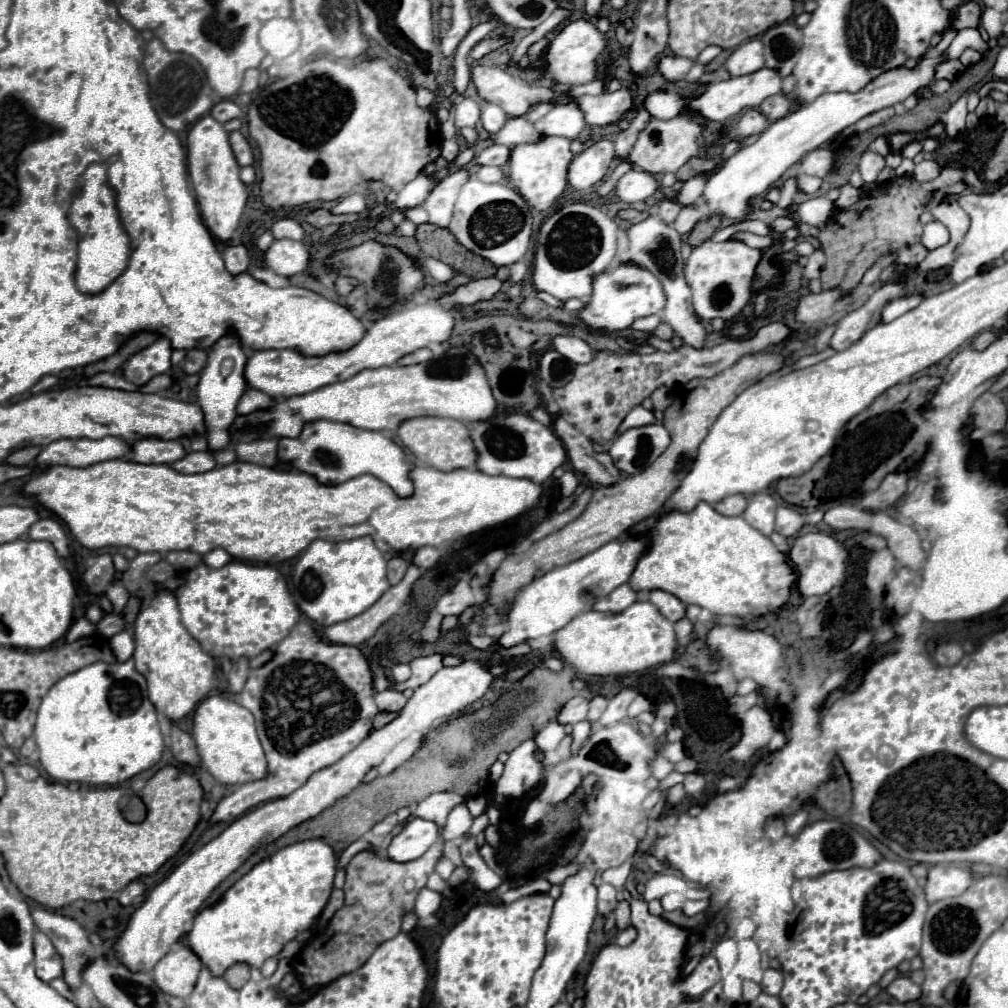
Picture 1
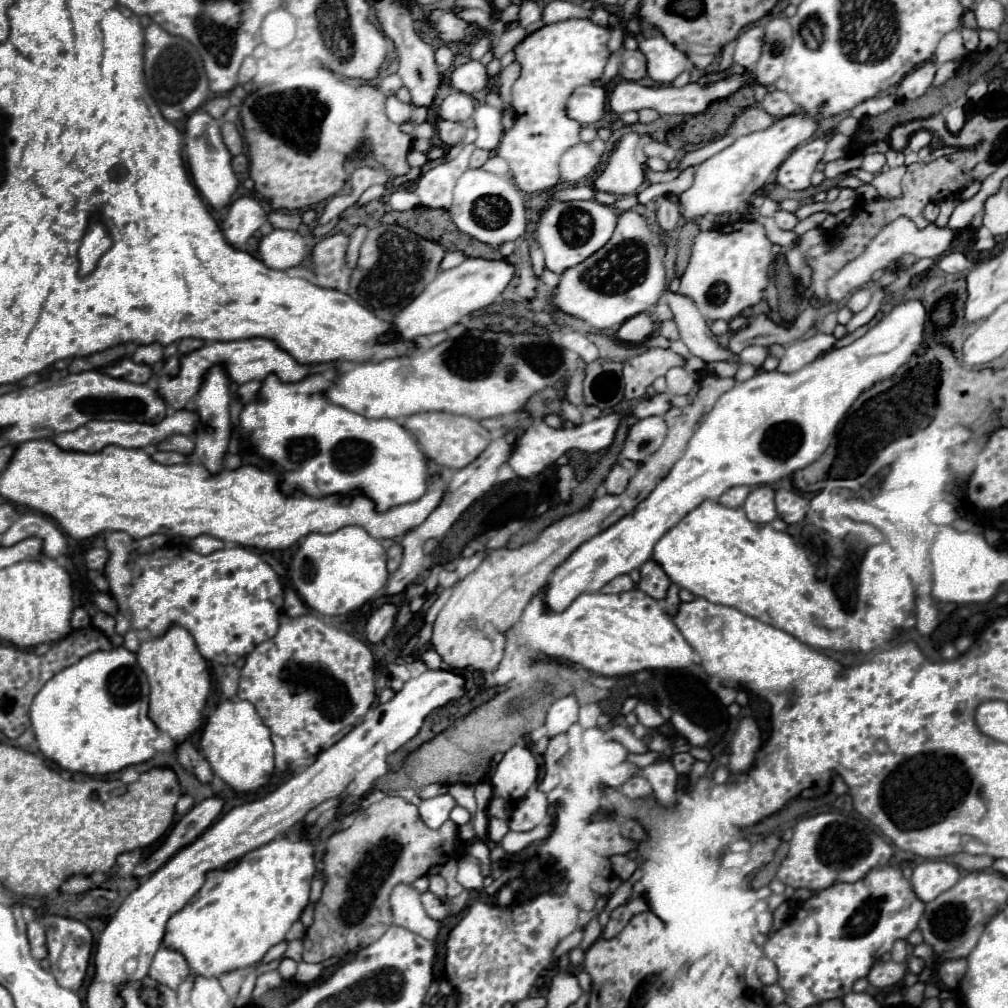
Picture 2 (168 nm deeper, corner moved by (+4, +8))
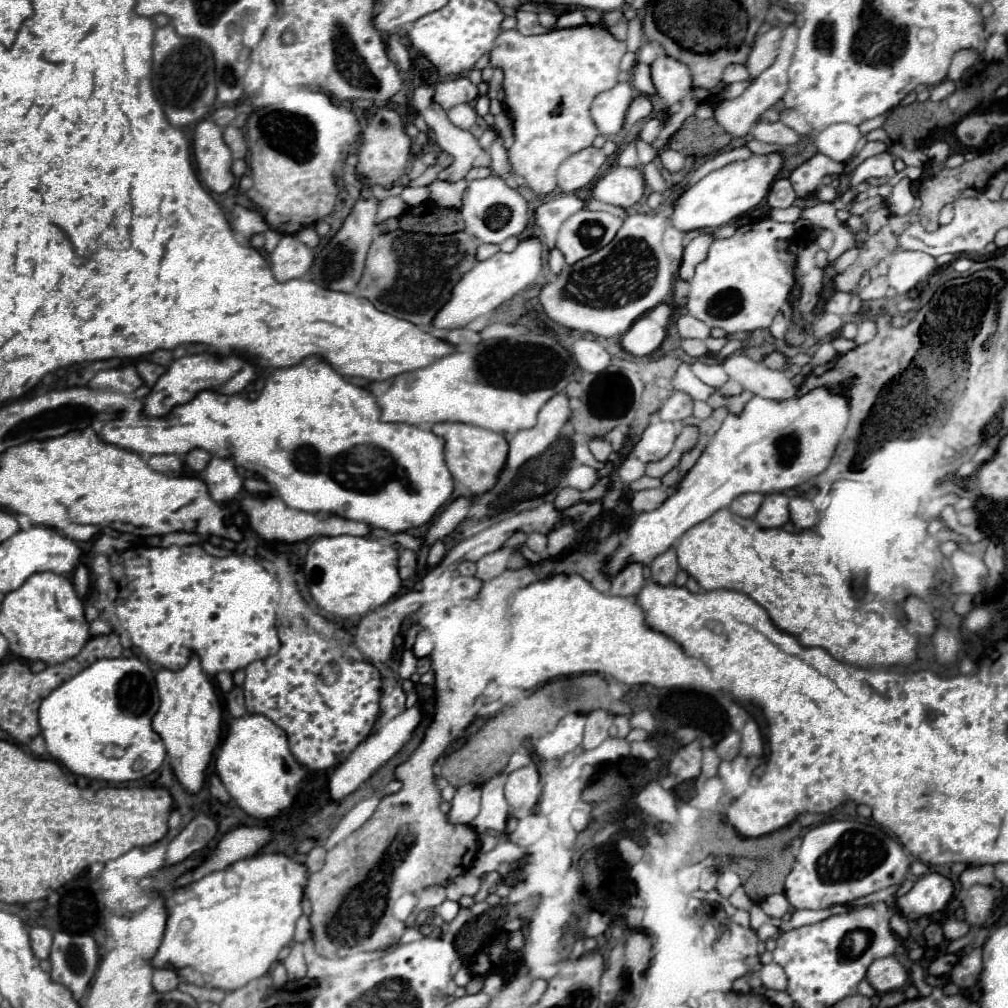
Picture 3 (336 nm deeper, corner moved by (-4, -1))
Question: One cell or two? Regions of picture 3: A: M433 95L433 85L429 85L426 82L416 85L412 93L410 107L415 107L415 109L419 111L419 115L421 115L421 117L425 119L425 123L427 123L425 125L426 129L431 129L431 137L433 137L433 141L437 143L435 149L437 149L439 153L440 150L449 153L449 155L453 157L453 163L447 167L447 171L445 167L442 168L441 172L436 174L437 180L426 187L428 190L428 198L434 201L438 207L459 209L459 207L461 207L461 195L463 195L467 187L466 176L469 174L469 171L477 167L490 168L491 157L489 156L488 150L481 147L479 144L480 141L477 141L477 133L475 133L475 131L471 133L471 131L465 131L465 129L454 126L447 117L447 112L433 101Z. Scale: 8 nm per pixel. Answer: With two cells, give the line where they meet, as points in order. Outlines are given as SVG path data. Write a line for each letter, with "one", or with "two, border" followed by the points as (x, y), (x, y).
A: two, border (465, 178), (455, 182), (437, 180)

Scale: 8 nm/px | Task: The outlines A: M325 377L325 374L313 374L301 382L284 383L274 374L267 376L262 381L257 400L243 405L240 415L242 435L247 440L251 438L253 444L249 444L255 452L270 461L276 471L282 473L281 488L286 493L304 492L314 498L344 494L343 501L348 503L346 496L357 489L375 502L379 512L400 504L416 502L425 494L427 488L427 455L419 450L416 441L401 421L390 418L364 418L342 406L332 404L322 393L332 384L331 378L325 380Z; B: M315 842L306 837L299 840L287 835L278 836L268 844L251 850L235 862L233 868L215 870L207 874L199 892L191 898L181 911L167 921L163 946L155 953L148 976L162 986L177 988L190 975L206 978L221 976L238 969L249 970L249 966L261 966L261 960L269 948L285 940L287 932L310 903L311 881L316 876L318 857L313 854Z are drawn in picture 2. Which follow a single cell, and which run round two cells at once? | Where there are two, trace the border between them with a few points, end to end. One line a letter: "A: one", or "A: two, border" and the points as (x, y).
A: one
B: two, border (163, 945), (171, 946), (178, 950), (186, 959), (193, 973)

